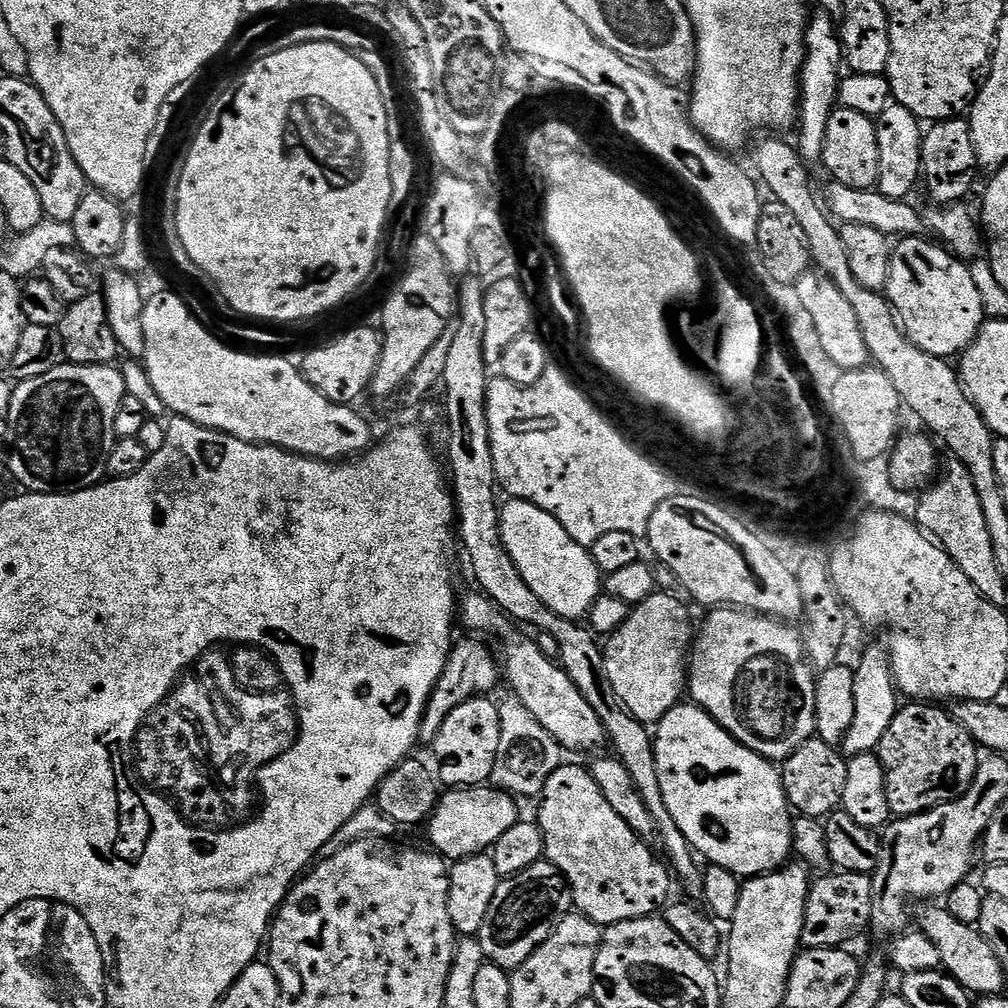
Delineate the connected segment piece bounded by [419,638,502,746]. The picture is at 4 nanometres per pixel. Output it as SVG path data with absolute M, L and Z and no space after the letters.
M457 639L453 643L444 672L438 678L438 682L430 694L428 704L424 708L424 717L420 723L419 743L421 745L431 746L434 743L438 730L442 730L442 722L446 722L446 718L450 718L450 713L458 710L458 706L462 706L462 702L487 697L492 694L488 692L495 690L496 683L501 683L502 668L497 657L496 660L492 657L491 650L480 641L483 639L468 639L472 640Z

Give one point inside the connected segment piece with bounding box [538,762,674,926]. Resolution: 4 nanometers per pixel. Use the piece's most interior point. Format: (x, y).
(614, 877)

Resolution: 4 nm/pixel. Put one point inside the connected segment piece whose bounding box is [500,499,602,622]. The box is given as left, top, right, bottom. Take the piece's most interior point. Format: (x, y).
(562, 572)

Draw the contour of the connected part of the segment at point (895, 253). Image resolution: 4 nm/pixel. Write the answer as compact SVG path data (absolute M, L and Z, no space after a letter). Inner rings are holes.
M906 236L893 247L886 295L904 333L926 354L959 357L986 323L982 297L970 278L969 265L932 238Z

